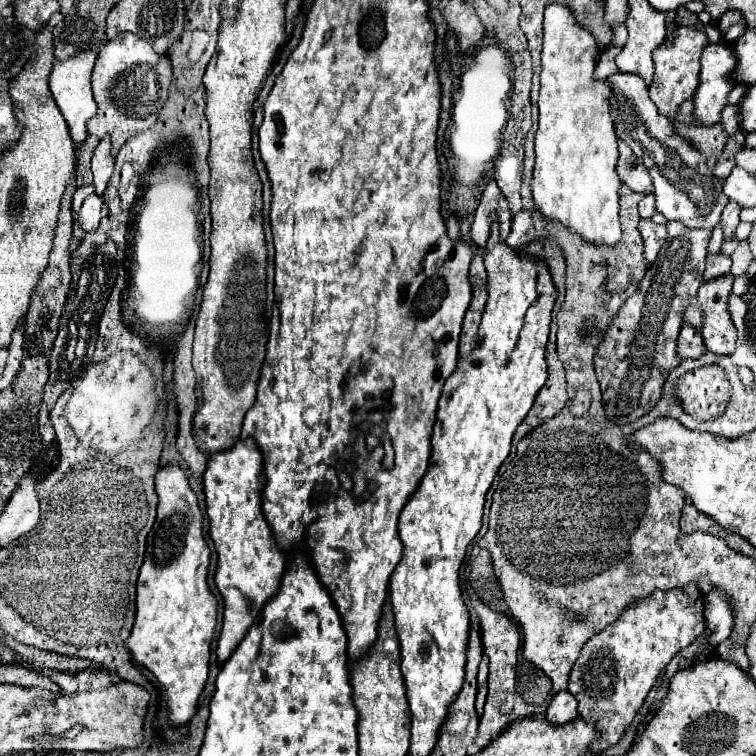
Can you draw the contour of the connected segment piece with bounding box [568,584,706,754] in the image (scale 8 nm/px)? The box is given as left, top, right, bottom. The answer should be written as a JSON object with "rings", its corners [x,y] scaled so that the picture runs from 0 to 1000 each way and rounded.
{"rings":[[[910,772],[881,783],[868,780],[849,799],[841,796],[836,804],[828,804],[812,825],[772,852],[754,889],[751,913],[765,926],[767,950],[786,955],[791,963],[794,976],[783,981],[783,995],[796,997],[825,974],[868,897],[892,865],[913,854],[931,831],[931,788],[921,772]]]}

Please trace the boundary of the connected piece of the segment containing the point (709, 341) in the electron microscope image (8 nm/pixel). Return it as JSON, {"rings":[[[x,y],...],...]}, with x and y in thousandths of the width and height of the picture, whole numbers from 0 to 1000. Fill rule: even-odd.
{"rings":[[[968,362],[931,370],[921,392],[931,415],[931,429],[926,437],[931,455],[937,463],[955,471],[968,468],[974,455],[974,434],[963,415],[963,392],[968,384],[968,373]]]}

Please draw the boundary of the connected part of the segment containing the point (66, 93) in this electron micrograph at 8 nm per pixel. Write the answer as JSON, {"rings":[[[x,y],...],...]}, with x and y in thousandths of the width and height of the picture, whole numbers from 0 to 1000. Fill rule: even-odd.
{"rings":[[[111,66],[111,69],[101,71],[98,77],[90,77],[85,82],[74,82],[71,93],[66,98],[69,127],[71,127],[74,138],[79,140],[79,148],[87,156],[95,185],[101,190],[114,185],[114,180],[116,180],[114,161],[127,151],[127,135],[122,130],[122,116],[119,116],[119,98],[122,98],[122,90],[124,90],[124,79],[127,79],[127,66]]]}

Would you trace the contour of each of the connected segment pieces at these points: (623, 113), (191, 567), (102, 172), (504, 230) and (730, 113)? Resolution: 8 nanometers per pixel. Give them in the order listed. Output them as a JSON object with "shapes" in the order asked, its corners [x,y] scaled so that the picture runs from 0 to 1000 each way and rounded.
{"shapes":[[[[815,95],[804,103],[812,114],[810,124],[810,159],[815,177],[841,198],[841,206],[852,212],[865,241],[868,278],[884,291],[899,291],[910,302],[937,302],[942,304],[952,291],[955,275],[963,270],[963,262],[947,246],[947,238],[929,212],[926,201],[915,196],[905,183],[894,183],[881,153],[873,153],[868,138],[857,127],[854,108],[841,98]]],[[[222,614],[222,616],[212,616],[212,622],[206,624],[206,653],[212,659],[209,664],[209,685],[206,685],[206,693],[201,698],[201,704],[196,706],[196,720],[193,720],[193,738],[190,738],[190,746],[185,751],[185,762],[183,762],[183,791],[180,791],[180,823],[177,823],[177,831],[175,831],[175,839],[172,844],[167,847],[167,854],[169,860],[175,862],[177,873],[188,881],[193,881],[220,910],[220,918],[222,918],[222,950],[230,960],[241,960],[246,958],[257,942],[259,942],[259,934],[262,934],[262,923],[270,913],[270,905],[272,905],[272,897],[275,897],[275,878],[278,878],[278,849],[280,849],[280,841],[283,841],[283,833],[286,833],[286,817],[288,817],[288,799],[286,799],[286,791],[280,788],[278,778],[275,778],[275,746],[278,746],[278,725],[267,709],[267,677],[265,677],[265,669],[262,669],[262,659],[259,653],[254,651],[251,646],[251,638],[246,632],[246,622],[238,616],[238,614]]],[[[143,180],[132,183],[127,198],[124,198],[124,206],[122,206],[122,230],[124,230],[124,249],[127,249],[127,257],[135,259],[146,233],[148,233],[148,225],[151,225],[151,206],[146,201],[146,185]]],[[[648,238],[635,262],[635,270],[627,283],[624,304],[622,304],[624,320],[635,331],[643,325],[646,310],[648,310],[648,296],[653,294],[653,288],[661,294],[661,317],[669,317],[669,312],[675,310],[675,302],[677,302],[677,283],[672,275],[672,265],[664,259],[656,241]]],[[[960,140],[955,146],[955,167],[976,190],[984,190],[987,175],[979,169],[979,140]]]]}

